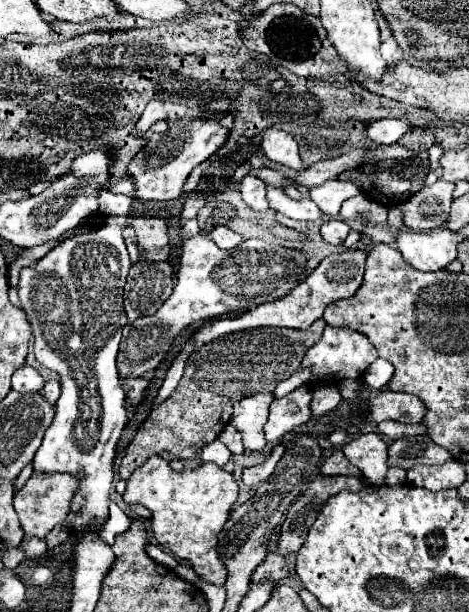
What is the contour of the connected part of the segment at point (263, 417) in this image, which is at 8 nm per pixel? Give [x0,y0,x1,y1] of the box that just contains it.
[231,394,273,452]

